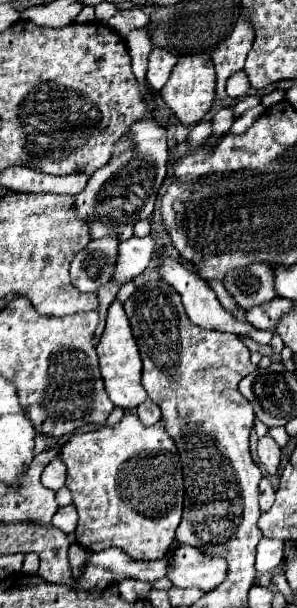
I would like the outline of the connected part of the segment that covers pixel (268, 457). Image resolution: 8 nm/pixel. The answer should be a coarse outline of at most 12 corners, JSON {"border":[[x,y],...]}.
{"border":[[264,436],[258,442],[258,458],[270,476],[280,464],[280,446]]}

